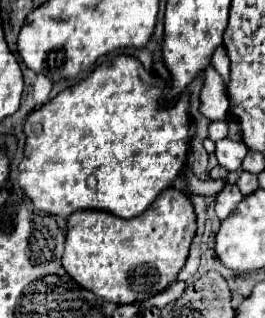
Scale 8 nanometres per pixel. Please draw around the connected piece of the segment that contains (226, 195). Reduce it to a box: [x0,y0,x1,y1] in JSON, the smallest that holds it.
[216,184,244,220]

